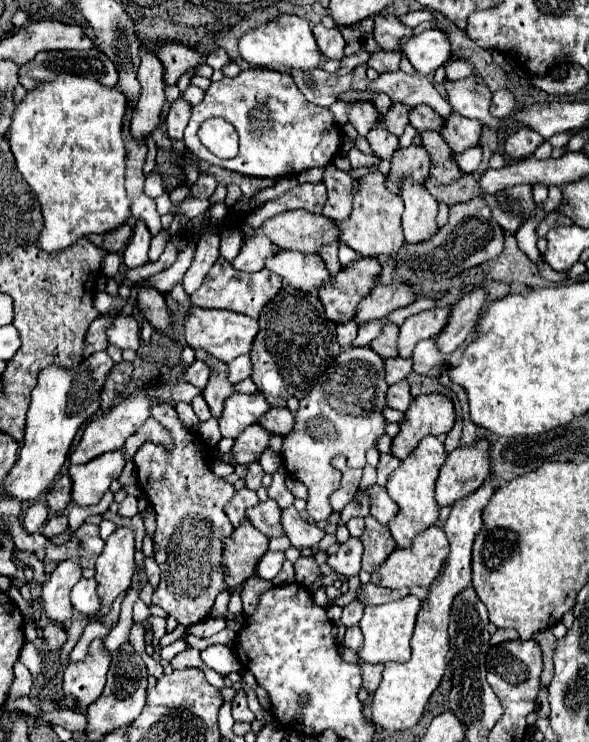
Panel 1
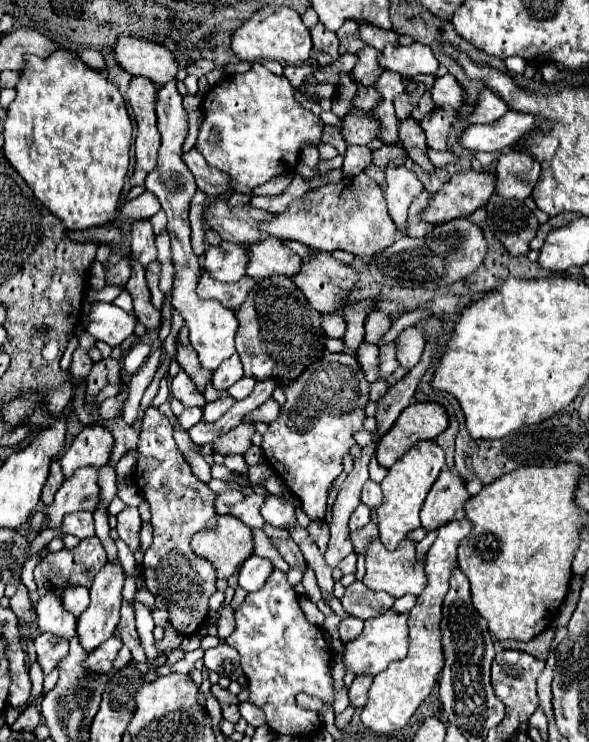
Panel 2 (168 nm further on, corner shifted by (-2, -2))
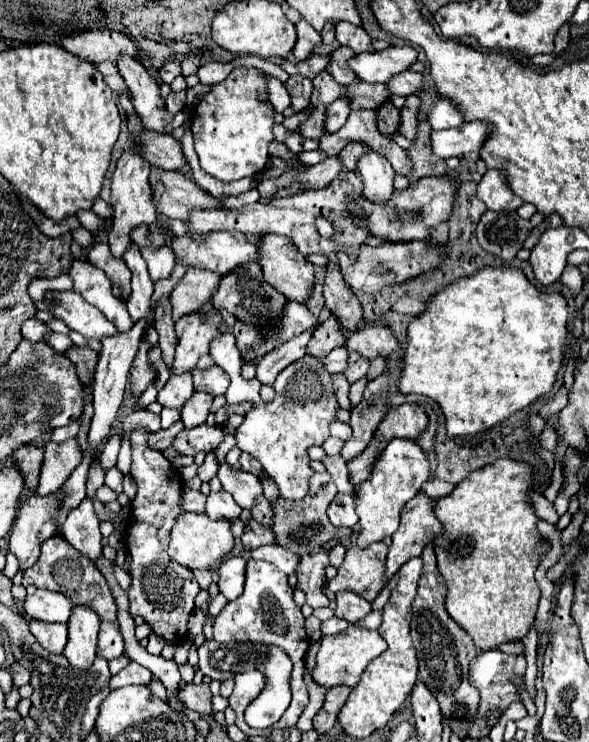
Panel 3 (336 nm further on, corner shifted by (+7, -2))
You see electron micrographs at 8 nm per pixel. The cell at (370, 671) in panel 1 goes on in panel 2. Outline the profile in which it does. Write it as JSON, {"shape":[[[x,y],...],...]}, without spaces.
{"shape":[[[357,676],[353,684],[349,686],[349,704],[353,708],[363,708],[367,702],[367,690],[371,686],[371,678],[367,676]]]}

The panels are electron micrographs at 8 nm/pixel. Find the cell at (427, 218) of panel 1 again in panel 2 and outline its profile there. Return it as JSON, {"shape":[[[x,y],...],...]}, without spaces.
{"shape":[[[389,166],[385,168],[385,186],[383,194],[387,200],[389,216],[397,224],[397,228],[403,228],[407,224],[407,210],[409,204],[419,192],[423,190],[423,184],[415,176],[415,172],[407,166]]]}

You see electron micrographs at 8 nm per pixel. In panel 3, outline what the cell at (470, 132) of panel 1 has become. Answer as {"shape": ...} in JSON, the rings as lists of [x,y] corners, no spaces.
{"shape":[[[416,94],[406,98],[406,106],[400,110],[402,120],[400,120],[400,134],[416,140],[416,128],[418,128],[418,108],[420,108],[420,98]]]}

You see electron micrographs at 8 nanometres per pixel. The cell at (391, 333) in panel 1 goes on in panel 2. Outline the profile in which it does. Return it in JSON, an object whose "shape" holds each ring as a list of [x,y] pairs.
{"shape":[[[373,308],[367,316],[365,316],[365,342],[377,344],[379,338],[391,328],[391,320],[385,312]]]}

